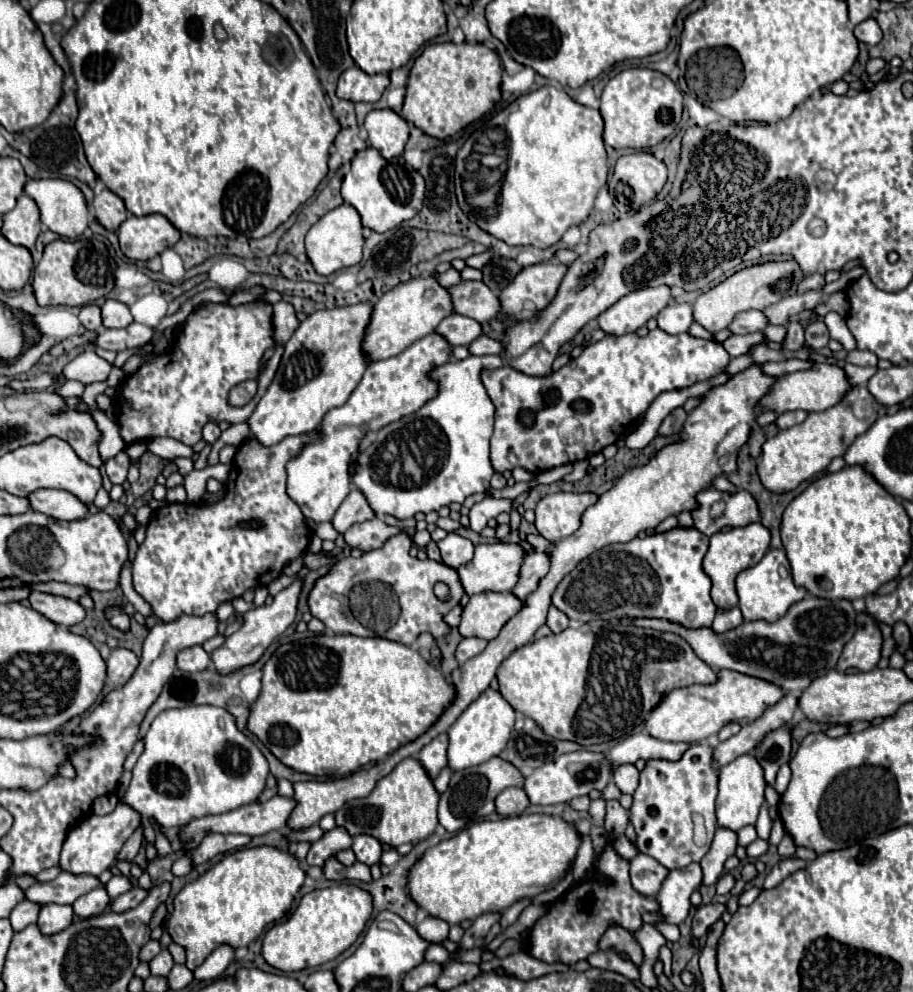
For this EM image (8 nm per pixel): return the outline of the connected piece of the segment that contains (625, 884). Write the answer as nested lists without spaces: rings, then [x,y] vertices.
[[[607,846],[595,864],[599,868],[599,874],[593,880],[577,884],[561,900],[553,902],[545,916],[535,922],[529,936],[529,954],[533,958],[547,964],[565,962],[573,966],[575,962],[585,960],[589,954],[597,952],[597,940],[609,926],[617,924],[629,932],[635,932],[643,924],[643,912],[659,910],[659,904],[655,900],[645,898],[633,890],[629,882],[629,862],[623,860],[613,850],[613,846]]]

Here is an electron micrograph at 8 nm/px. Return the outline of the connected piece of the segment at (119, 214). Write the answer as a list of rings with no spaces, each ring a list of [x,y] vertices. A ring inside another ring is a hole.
[[[107,188],[95,196],[93,206],[95,206],[97,222],[107,230],[117,230],[121,226],[121,222],[127,218],[127,210],[125,210],[123,200]]]

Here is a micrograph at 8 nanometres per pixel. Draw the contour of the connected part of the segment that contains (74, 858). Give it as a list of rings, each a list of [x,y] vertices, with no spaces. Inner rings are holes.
[[[119,804],[115,808],[115,812],[111,812],[107,816],[91,814],[89,818],[85,818],[81,824],[77,824],[67,834],[67,838],[63,842],[63,848],[61,848],[61,856],[59,856],[61,870],[71,872],[71,874],[99,876],[103,870],[107,870],[115,862],[121,846],[135,832],[135,828],[139,824],[141,824],[139,812],[135,812],[131,806],[125,806],[125,804]]]

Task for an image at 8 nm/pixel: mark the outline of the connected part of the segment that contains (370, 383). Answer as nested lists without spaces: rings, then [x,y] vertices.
[[[427,334],[405,348],[399,356],[371,362],[359,382],[351,392],[349,400],[327,412],[321,424],[315,428],[317,438],[301,448],[301,452],[291,458],[285,466],[287,470],[287,494],[301,508],[301,512],[313,522],[329,522],[351,490],[349,466],[353,456],[357,456],[363,438],[407,414],[417,412],[427,400],[437,394],[437,384],[427,378],[427,374],[445,364],[451,358],[451,346],[439,334]]]

